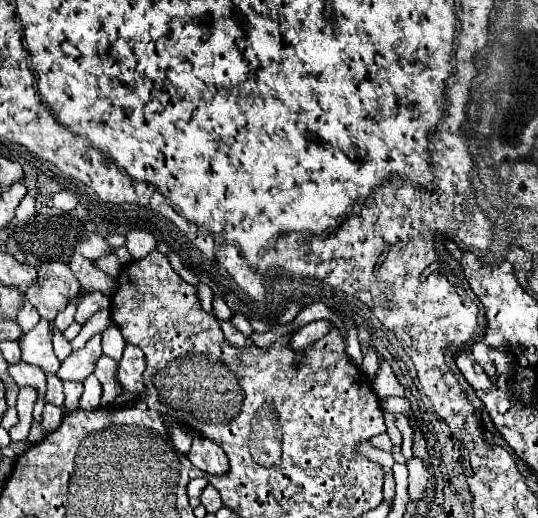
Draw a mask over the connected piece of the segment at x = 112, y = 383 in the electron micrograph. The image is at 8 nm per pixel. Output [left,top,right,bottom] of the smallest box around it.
[95,356,117,408]

